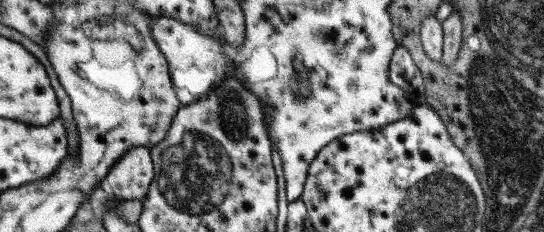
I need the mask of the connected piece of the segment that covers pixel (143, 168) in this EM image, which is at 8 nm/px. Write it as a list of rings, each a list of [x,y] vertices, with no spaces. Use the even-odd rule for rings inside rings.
[[[130,147],[124,155],[110,167],[102,184],[109,193],[124,200],[142,199],[154,177],[149,149]]]

